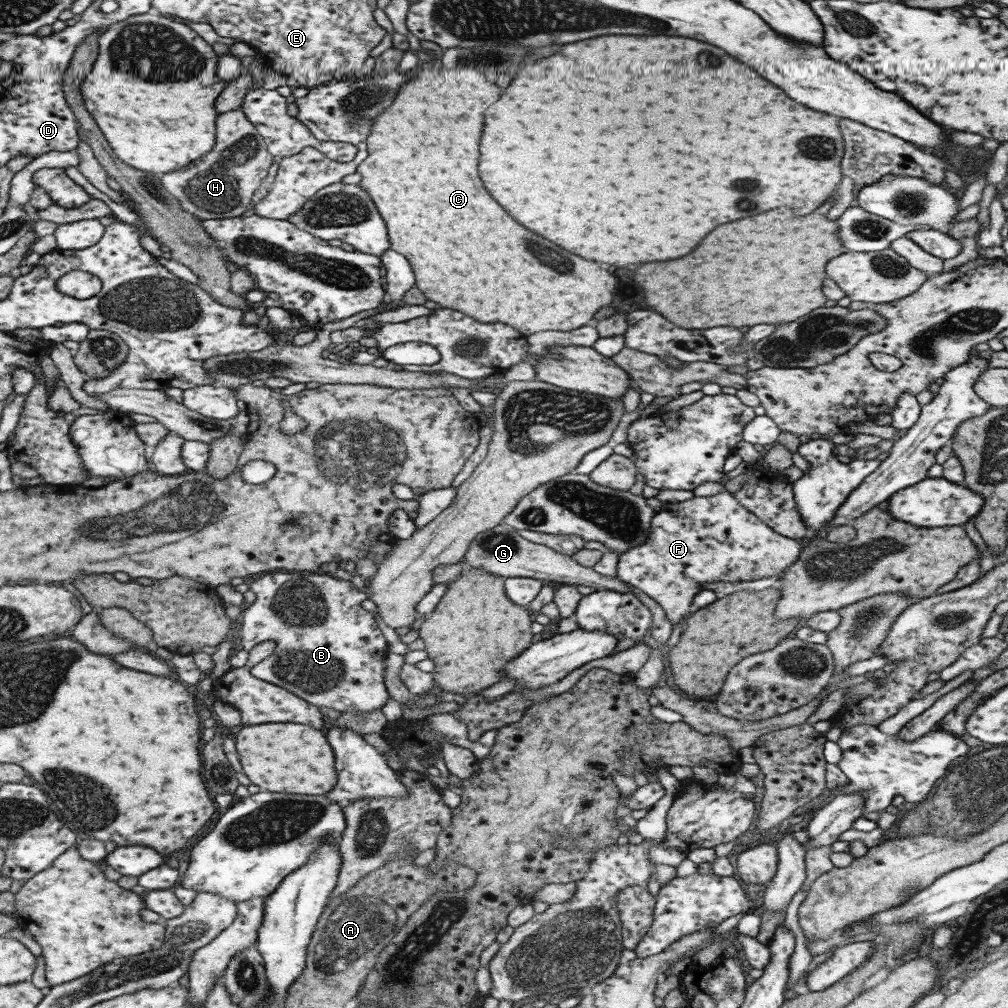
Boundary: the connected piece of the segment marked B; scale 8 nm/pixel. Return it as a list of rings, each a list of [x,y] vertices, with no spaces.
[[[273,571],[273,573],[263,574],[263,576],[251,582],[248,585],[248,589],[255,594],[256,600],[253,604],[249,605],[246,610],[239,614],[240,630],[238,631],[238,634],[239,640],[241,640],[241,648],[249,652],[249,649],[251,649],[252,646],[259,644],[259,642],[265,642],[265,640],[275,642],[273,653],[250,668],[250,673],[255,678],[276,684],[316,707],[327,706],[327,708],[334,708],[340,712],[355,709],[357,712],[371,713],[375,709],[381,710],[381,707],[383,707],[385,701],[387,701],[387,695],[389,695],[383,684],[383,674],[385,671],[384,657],[388,651],[385,644],[385,638],[383,638],[381,630],[377,627],[377,622],[373,617],[373,613],[360,608],[361,602],[368,598],[368,595],[365,594],[365,592],[359,591],[355,588],[350,580],[339,580],[331,575],[323,574],[323,572],[312,571]]]

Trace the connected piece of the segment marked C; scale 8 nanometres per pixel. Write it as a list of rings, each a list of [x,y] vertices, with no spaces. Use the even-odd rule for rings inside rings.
[[[415,68],[410,75],[409,80],[405,84],[401,84],[397,94],[393,96],[393,102],[381,110],[381,114],[373,120],[367,140],[365,140],[367,156],[357,165],[355,172],[361,175],[358,185],[367,193],[367,196],[371,197],[371,201],[377,207],[377,212],[385,223],[389,247],[395,252],[401,253],[410,264],[414,274],[414,285],[427,300],[432,300],[443,308],[463,313],[484,324],[500,323],[509,326],[525,337],[547,330],[567,332],[591,324],[593,314],[601,306],[607,306],[611,302],[611,298],[613,298],[611,292],[617,286],[617,280],[607,270],[599,268],[595,262],[577,258],[577,256],[557,248],[555,244],[543,240],[541,236],[527,232],[517,222],[513,222],[507,216],[507,212],[485,192],[485,188],[481,186],[481,180],[477,178],[477,146],[479,146],[479,138],[481,138],[481,128],[483,128],[483,112],[499,98],[501,90],[497,86],[493,86],[489,82],[489,78],[485,78],[485,74],[481,74],[481,70],[443,70],[440,68],[435,72],[429,70],[429,74],[427,74],[425,70]]]

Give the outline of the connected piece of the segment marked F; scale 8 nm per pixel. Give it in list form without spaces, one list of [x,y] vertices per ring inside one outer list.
[[[719,491],[715,495],[707,497],[693,497],[683,500],[683,502],[672,502],[672,503],[662,503],[659,511],[655,511],[653,517],[651,517],[651,522],[649,525],[649,533],[647,533],[647,539],[645,543],[635,546],[633,548],[627,549],[623,553],[618,554],[618,561],[615,570],[615,576],[620,581],[626,582],[635,588],[641,590],[651,597],[653,601],[659,605],[663,610],[663,613],[667,615],[667,619],[671,621],[672,627],[677,627],[677,625],[682,626],[687,620],[691,612],[691,602],[693,596],[701,590],[701,584],[709,584],[709,582],[745,582],[747,580],[757,580],[758,578],[769,578],[769,576],[781,575],[781,573],[788,568],[792,562],[798,559],[799,553],[801,552],[800,540],[790,539],[781,536],[780,534],[774,533],[773,530],[769,529],[764,522],[761,522],[753,513],[750,513],[739,504],[737,499],[733,498],[731,493],[727,491]]]

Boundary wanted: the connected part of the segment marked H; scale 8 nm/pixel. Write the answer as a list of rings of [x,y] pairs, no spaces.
[[[241,104],[217,117],[213,148],[181,170],[164,172],[159,176],[161,186],[177,200],[179,206],[199,219],[241,216],[251,207],[251,196],[260,185],[264,185],[261,180],[267,179],[267,168],[271,166],[265,143],[243,115]]]

